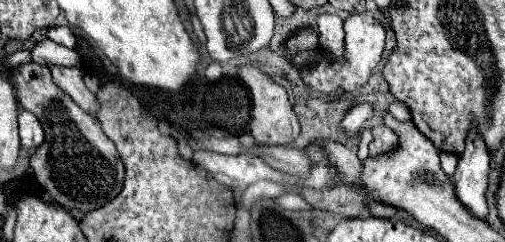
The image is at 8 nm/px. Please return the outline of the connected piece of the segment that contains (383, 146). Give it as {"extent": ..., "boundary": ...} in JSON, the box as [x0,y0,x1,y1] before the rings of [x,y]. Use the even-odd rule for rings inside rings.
{"extent":[370,123,396,155],"boundary":[[[382,123],[372,129],[372,135],[374,135],[374,139],[370,141],[372,155],[380,155],[380,153],[386,153],[396,147],[396,133],[392,129],[384,127]]]}

